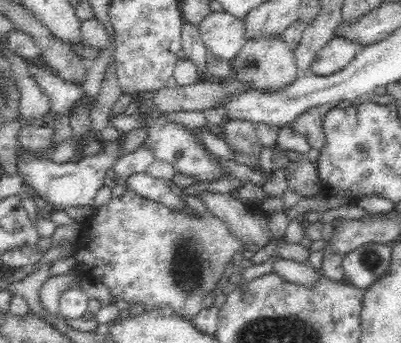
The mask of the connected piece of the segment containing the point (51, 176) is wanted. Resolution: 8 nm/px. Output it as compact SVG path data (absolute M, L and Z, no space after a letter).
M122 135L119 141L113 143L109 141L103 142L102 150L92 157L85 157L77 163L63 163L59 165L53 163L50 159L35 159L31 156L18 155L18 172L19 177L23 178L25 184L33 187L40 195L48 201L55 209L63 210L69 207L83 207L84 205L92 205L95 194L104 186L104 181L108 170L113 169L115 161L119 161L118 154L125 136Z

